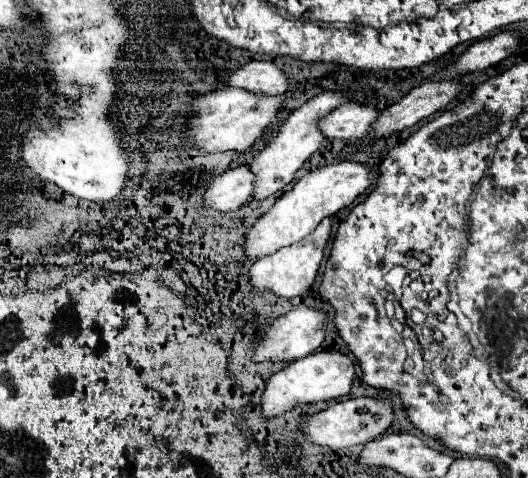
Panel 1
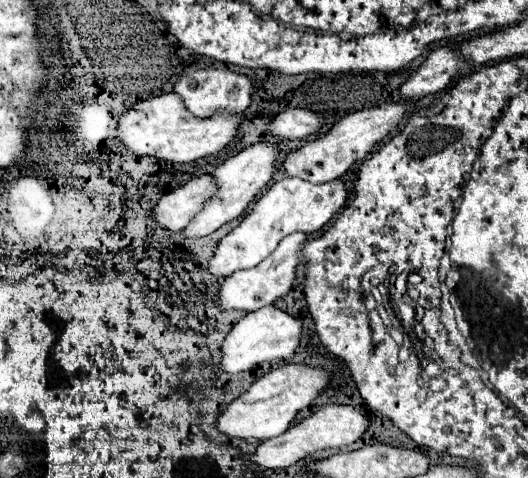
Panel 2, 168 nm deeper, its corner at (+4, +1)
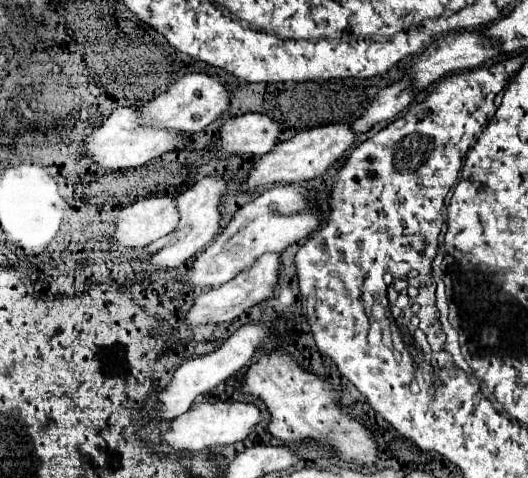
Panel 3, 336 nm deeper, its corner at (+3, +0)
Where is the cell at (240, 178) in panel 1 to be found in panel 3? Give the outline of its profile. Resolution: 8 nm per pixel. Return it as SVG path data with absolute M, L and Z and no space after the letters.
M157 195L135 201L119 211L115 243L123 247L145 247L177 227L179 211L175 197Z

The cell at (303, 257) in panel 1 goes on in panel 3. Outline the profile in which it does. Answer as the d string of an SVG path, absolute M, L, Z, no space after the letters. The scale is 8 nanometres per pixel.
M265 253L253 269L247 269L245 273L239 273L235 279L223 283L221 287L209 289L207 293L199 295L195 299L195 305L187 313L187 323L189 325L203 325L203 323L223 323L223 321L233 321L245 315L253 305L259 305L265 299L271 299L275 295L277 283L279 283L279 269L281 269L281 255L279 253Z

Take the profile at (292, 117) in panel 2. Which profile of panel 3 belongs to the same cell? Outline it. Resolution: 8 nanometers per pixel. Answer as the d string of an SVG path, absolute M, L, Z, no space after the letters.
M247 113L231 117L217 131L217 149L231 155L265 155L279 143L281 133L281 125L269 115Z

